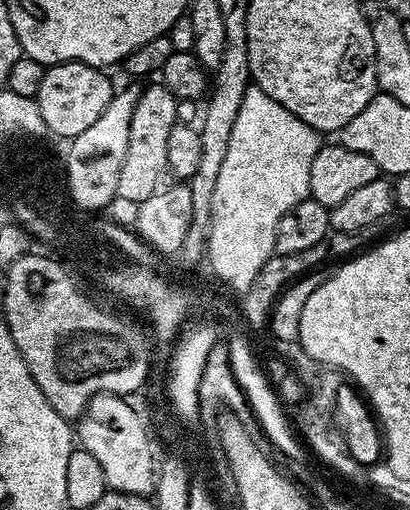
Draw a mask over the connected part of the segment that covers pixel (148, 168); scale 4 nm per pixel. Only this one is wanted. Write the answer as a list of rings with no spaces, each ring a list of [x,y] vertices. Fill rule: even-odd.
[[[156,83],[148,89],[144,88],[137,99],[137,107],[133,107],[133,123],[129,123],[129,151],[125,151],[125,163],[121,163],[121,179],[117,179],[117,197],[121,202],[132,201],[138,203],[149,199],[152,195],[159,192],[163,173],[168,172],[167,160],[169,159],[169,131],[177,124],[175,117],[179,113],[180,102],[174,93],[170,93],[166,85]]]

